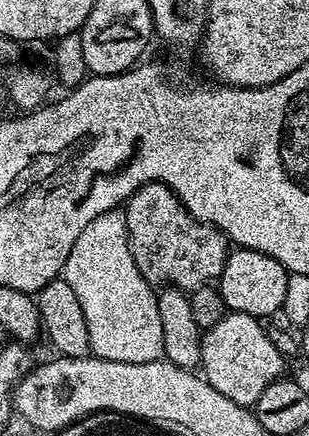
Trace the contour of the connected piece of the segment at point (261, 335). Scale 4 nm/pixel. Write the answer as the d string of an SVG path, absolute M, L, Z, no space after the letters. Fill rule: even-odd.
M228 312L200 337L199 367L204 379L218 394L226 394L230 402L238 402L238 406L247 409L256 405L270 382L281 379L283 372L280 371L286 364L286 357L270 342L268 328L260 324L263 323L250 314Z

